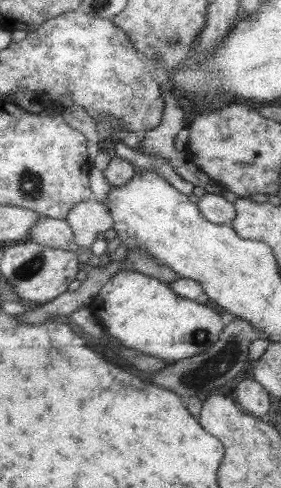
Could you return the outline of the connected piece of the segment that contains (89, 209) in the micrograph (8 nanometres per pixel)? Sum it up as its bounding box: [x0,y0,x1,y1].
[65,199,113,248]

